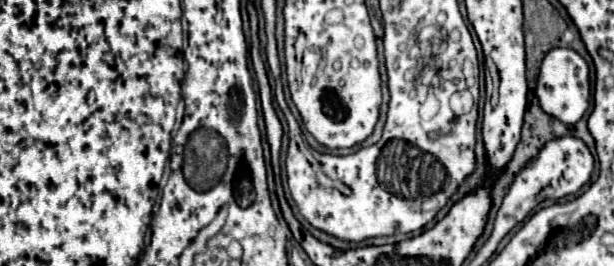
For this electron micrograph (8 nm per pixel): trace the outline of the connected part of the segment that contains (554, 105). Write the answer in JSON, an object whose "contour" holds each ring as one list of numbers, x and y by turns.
{"contour":[[553,48,551,52,547,52,547,56,541,62,535,94,541,108,547,114,555,116,565,124,577,124,589,108,589,96,591,96,587,62,571,48]]}

